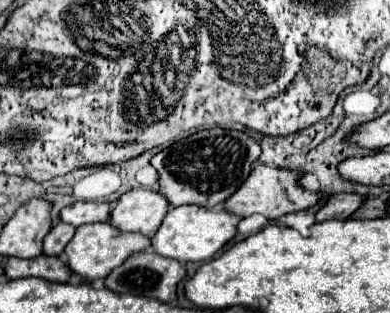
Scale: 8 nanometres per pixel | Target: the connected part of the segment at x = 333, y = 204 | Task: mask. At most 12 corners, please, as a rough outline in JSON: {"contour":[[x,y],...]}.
{"contour":[[334,194],[314,214],[316,222],[346,220],[360,208],[358,194]]}

